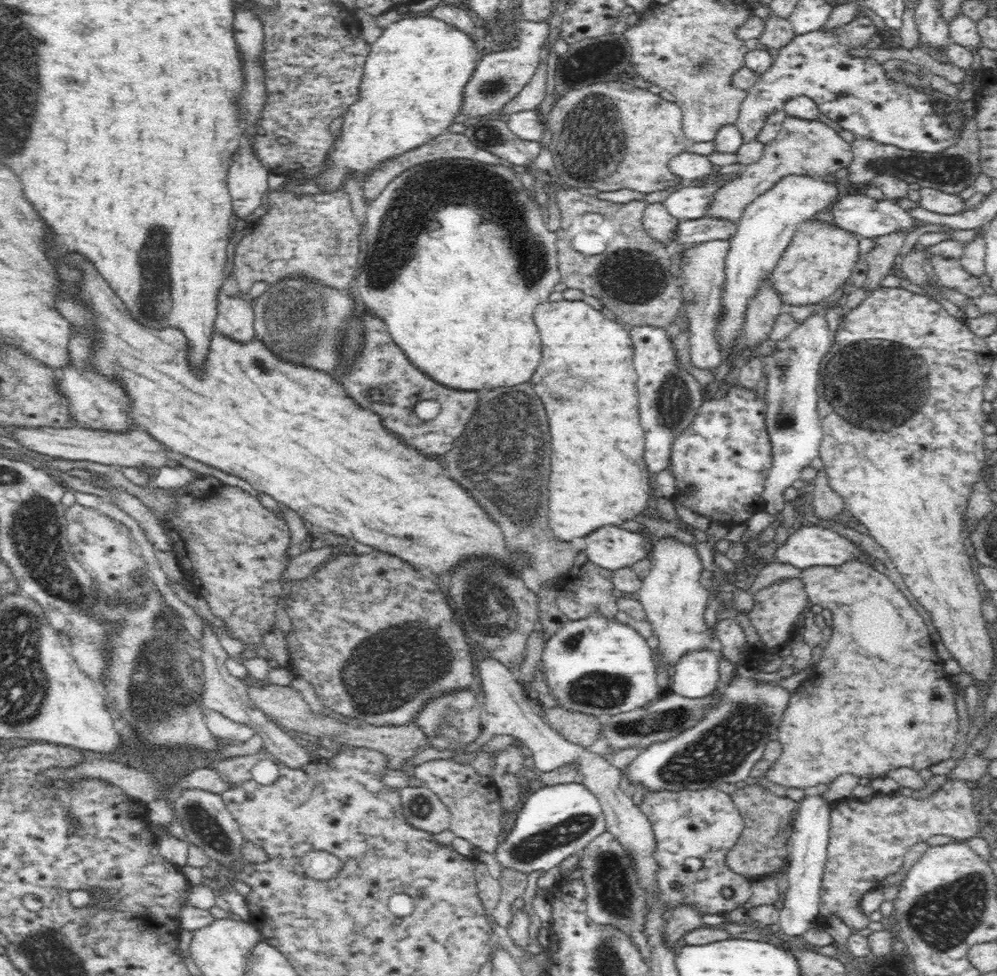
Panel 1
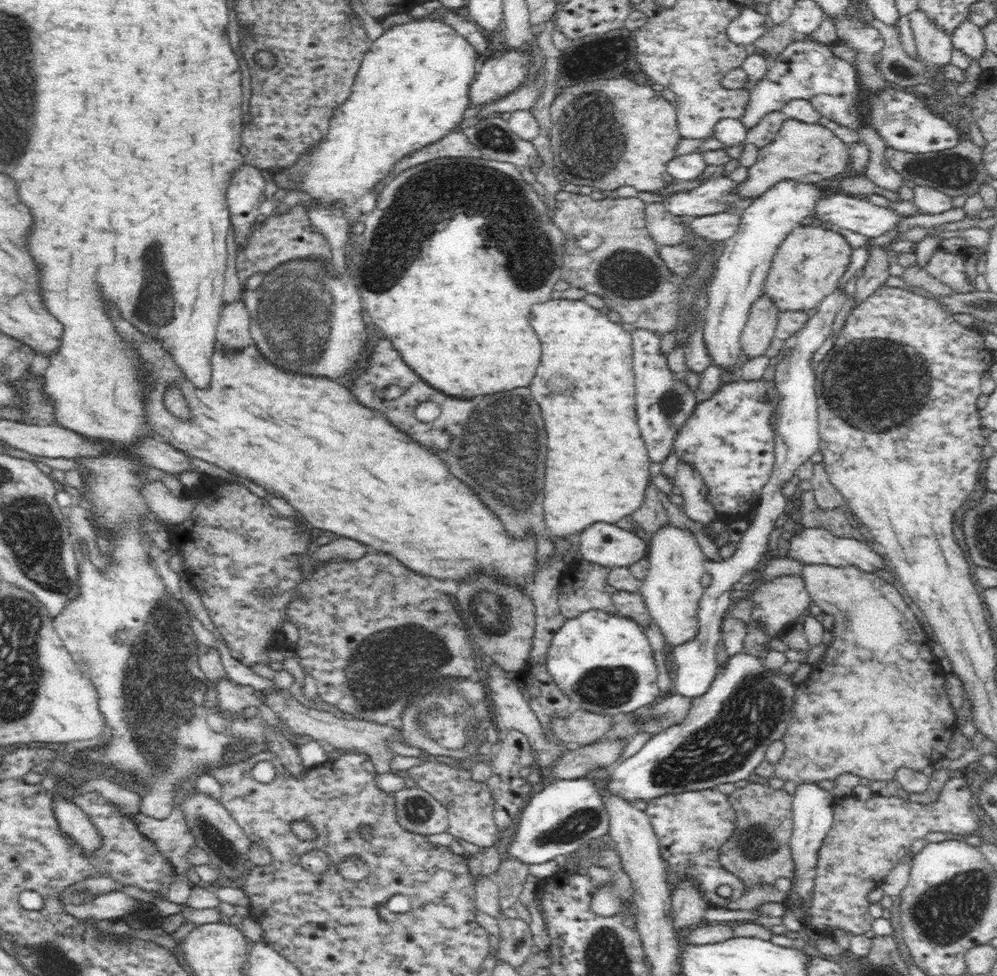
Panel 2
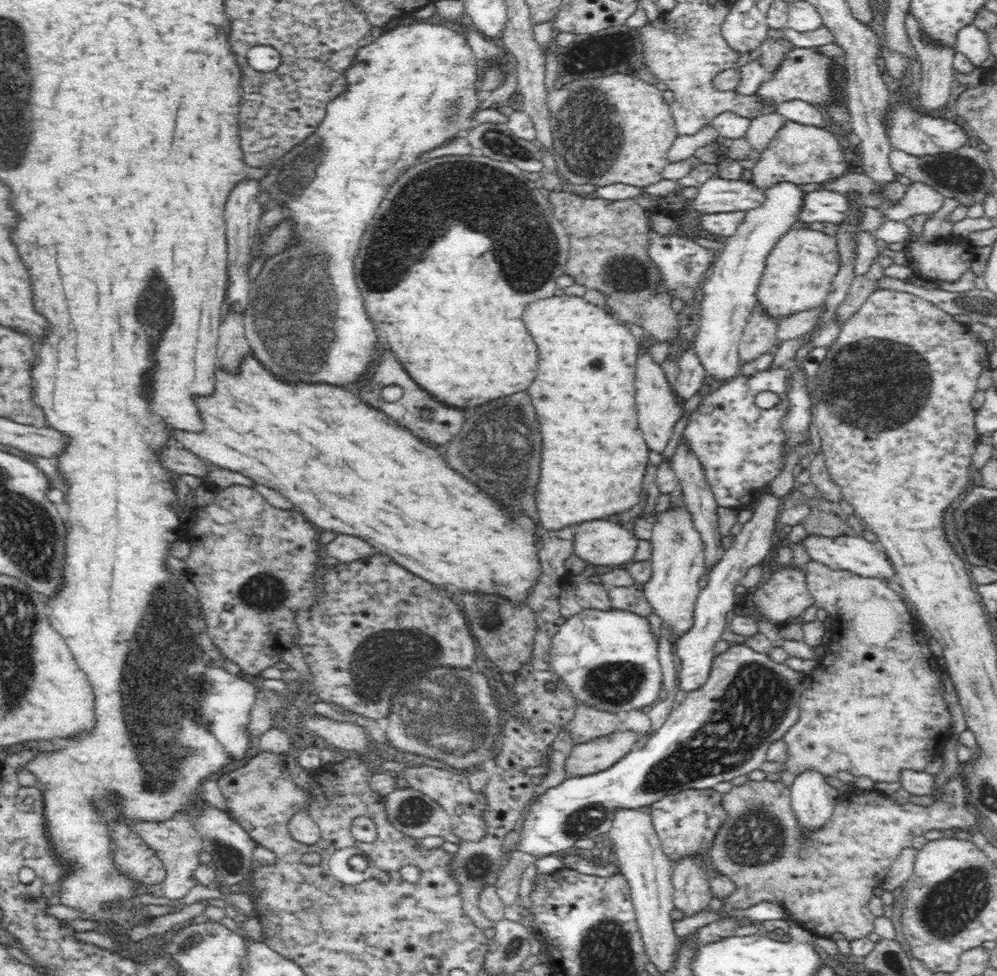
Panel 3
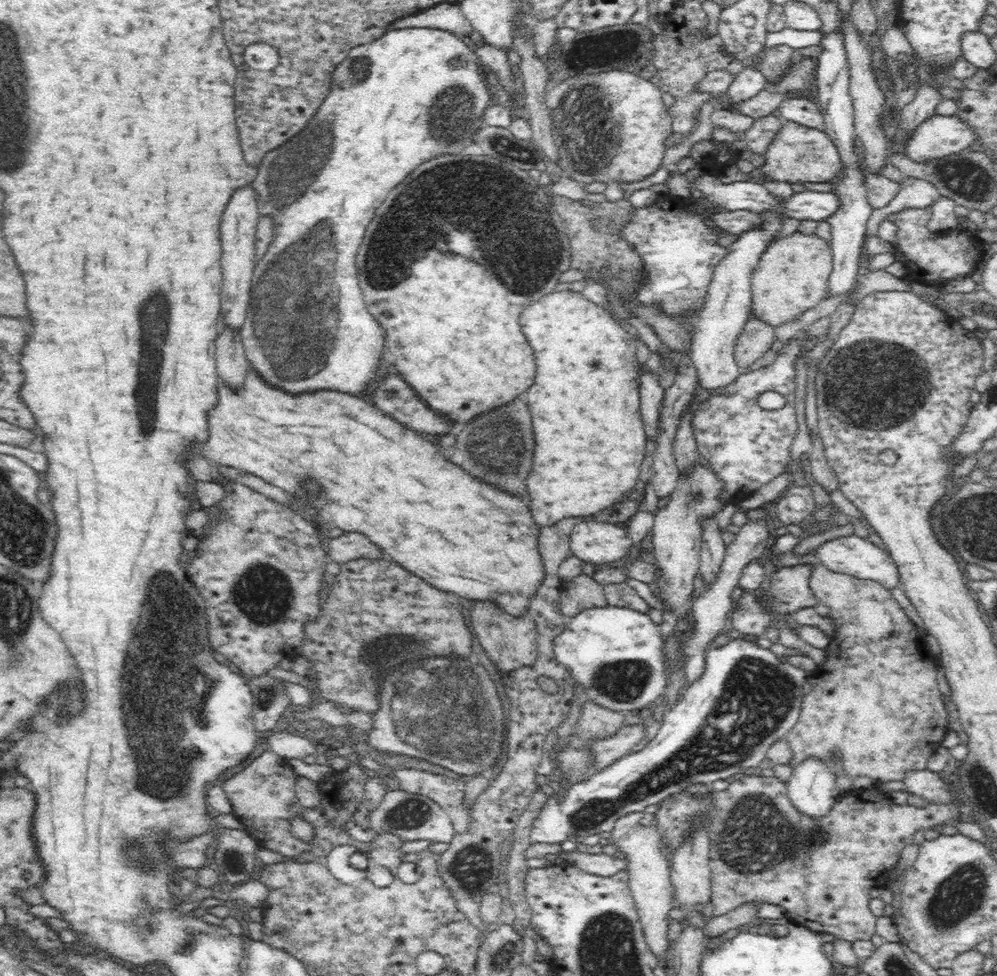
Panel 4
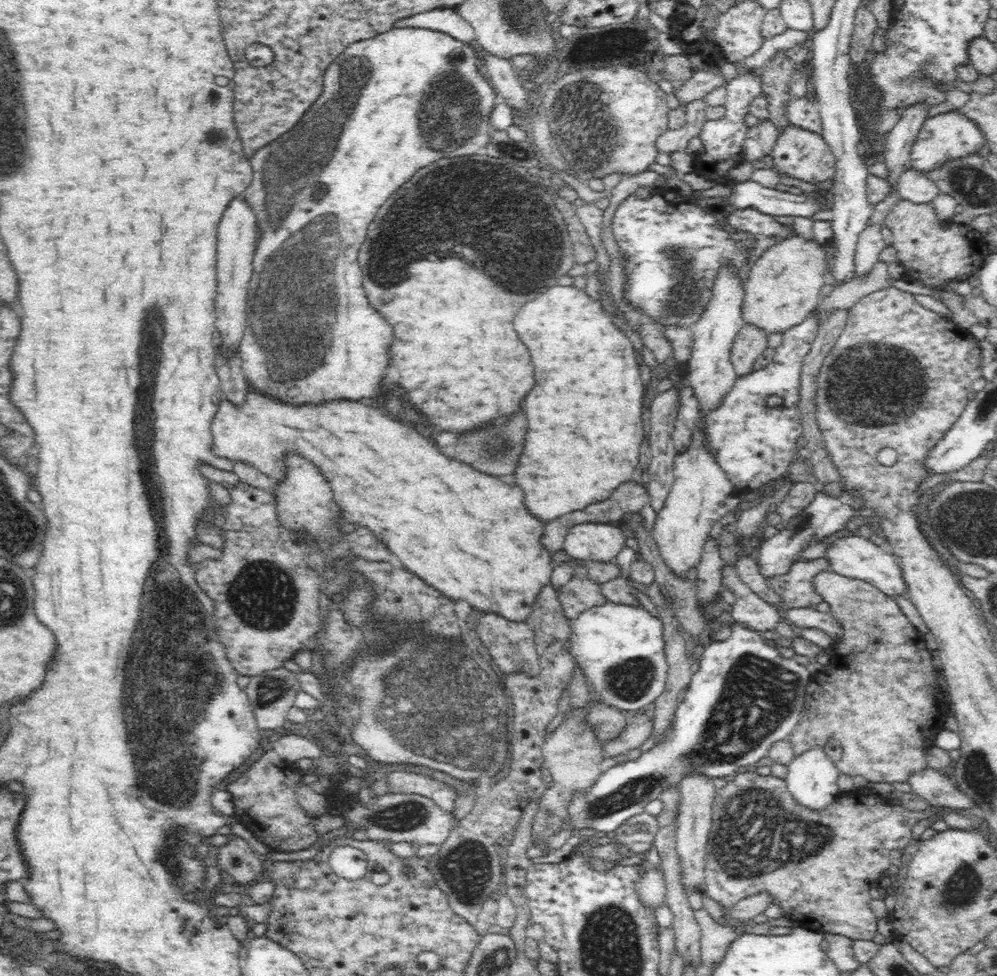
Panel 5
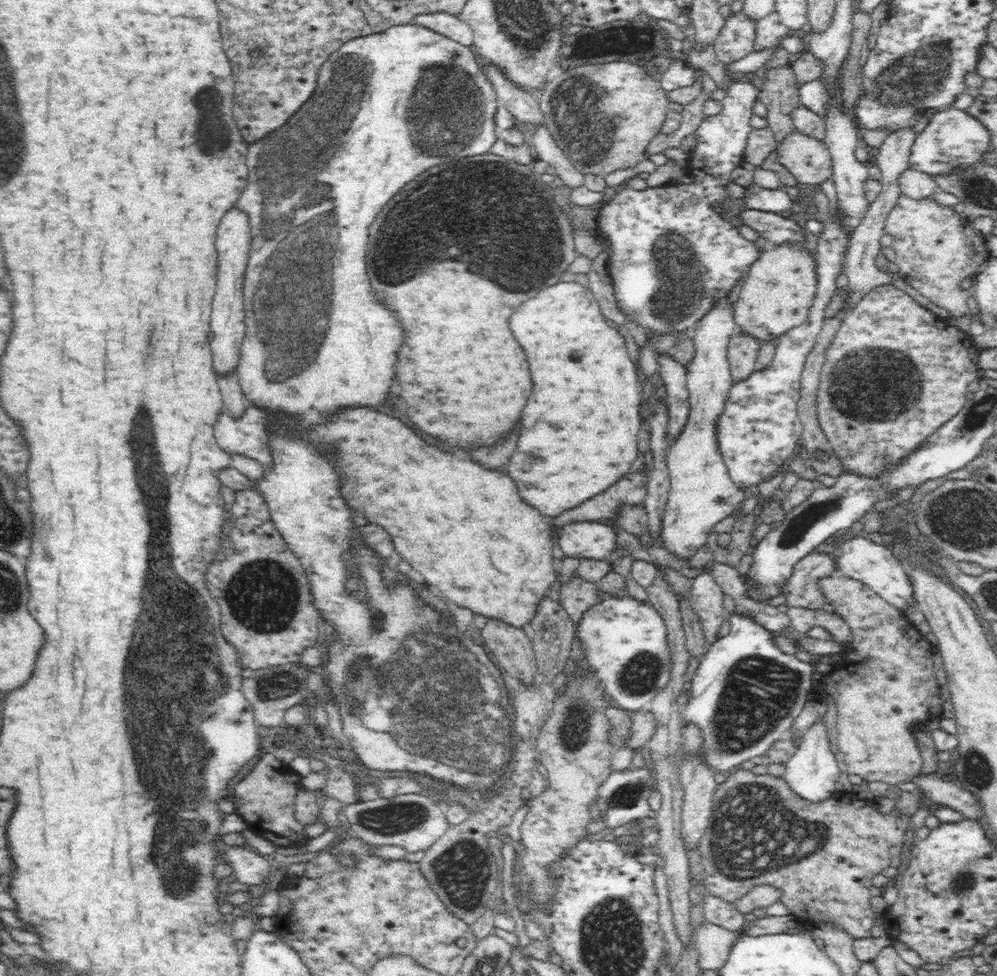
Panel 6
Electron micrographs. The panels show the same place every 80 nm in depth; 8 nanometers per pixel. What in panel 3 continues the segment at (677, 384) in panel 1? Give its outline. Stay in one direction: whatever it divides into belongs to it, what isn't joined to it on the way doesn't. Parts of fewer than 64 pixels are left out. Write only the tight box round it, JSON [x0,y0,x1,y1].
[636,335,686,454]

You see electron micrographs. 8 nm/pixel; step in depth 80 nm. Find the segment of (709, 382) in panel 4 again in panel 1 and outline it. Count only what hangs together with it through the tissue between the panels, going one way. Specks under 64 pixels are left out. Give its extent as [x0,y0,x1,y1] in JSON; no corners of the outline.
[715,174,840,356]

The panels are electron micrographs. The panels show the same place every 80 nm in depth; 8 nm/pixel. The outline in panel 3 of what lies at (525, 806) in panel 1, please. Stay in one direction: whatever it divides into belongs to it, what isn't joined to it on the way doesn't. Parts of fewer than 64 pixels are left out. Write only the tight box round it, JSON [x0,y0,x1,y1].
[518,644,805,858]

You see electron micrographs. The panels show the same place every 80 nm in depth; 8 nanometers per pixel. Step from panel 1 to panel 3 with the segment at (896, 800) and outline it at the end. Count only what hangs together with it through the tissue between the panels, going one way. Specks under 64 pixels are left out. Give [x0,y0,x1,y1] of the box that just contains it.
[672,777,977,941]

